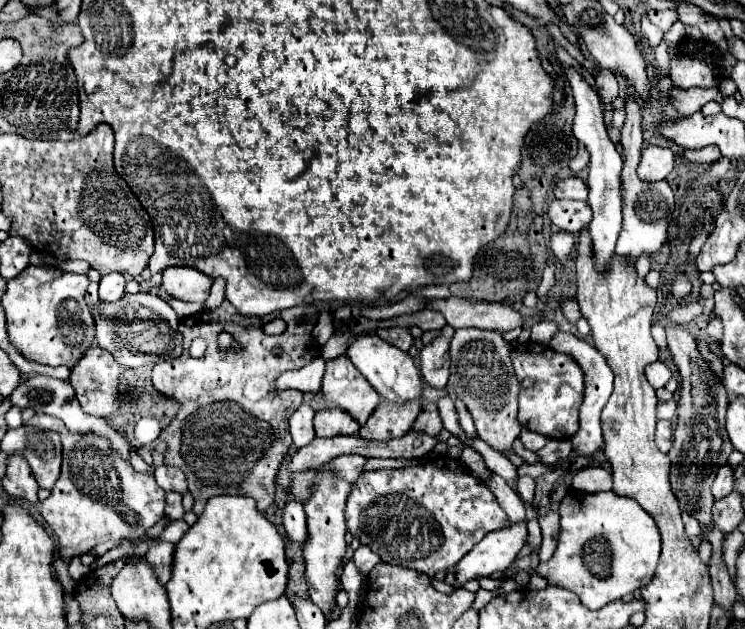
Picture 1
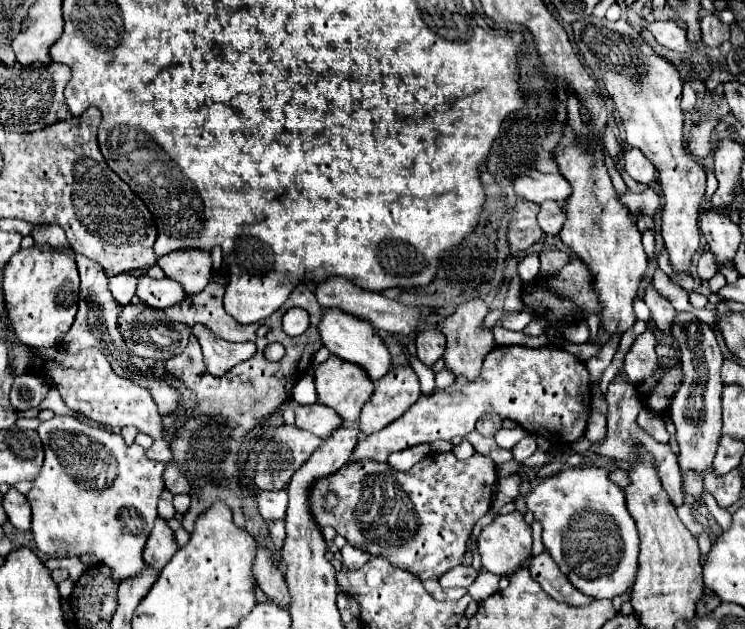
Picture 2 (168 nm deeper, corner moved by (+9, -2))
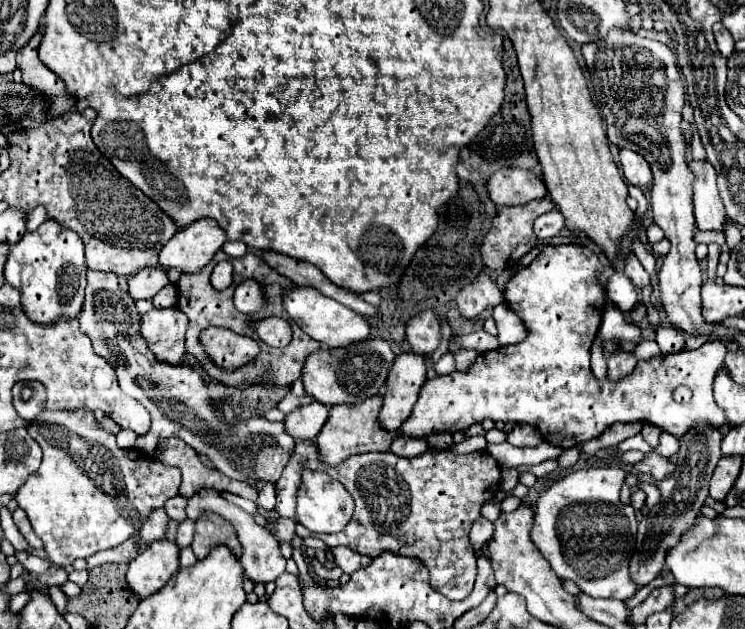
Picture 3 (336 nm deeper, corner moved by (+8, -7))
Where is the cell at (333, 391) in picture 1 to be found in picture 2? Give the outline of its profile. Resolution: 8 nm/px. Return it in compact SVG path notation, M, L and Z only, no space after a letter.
M333 355L315 367L315 387L319 403L335 409L345 423L357 423L361 407L373 393L373 383L361 367Z

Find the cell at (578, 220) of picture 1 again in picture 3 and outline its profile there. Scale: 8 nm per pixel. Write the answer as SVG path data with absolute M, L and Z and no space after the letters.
M554 208L548 214L538 216L538 220L534 222L534 230L538 232L540 240L556 236L562 228L564 228L564 220L562 220L562 212L558 212L558 208Z

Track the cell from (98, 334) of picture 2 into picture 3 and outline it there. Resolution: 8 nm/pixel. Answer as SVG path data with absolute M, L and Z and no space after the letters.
M88 270L86 302L78 320L82 332L92 340L94 352L114 366L120 388L128 396L140 400L152 416L150 432L136 440L136 450L152 455L158 440L176 436L190 444L198 454L206 454L214 468L228 478L250 484L256 484L256 480L278 482L296 444L296 440L284 432L282 422L268 422L262 416L250 416L236 424L220 420L212 406L208 384L194 366L160 364L150 348L146 348L146 340L142 340L140 334L140 314L134 300L130 300L130 294L120 288L116 274Z

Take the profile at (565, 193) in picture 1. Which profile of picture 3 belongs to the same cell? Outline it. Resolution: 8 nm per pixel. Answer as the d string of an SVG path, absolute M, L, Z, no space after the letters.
M502 168L494 172L486 182L486 190L496 206L516 206L546 196L544 182L522 168Z

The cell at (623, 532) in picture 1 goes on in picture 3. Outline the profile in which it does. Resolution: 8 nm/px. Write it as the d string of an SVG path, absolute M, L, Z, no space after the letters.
M620 466L614 468L588 468L588 470L576 470L550 486L536 502L536 514L534 514L534 530L532 540L544 554L544 558L550 562L552 570L566 580L572 580L580 586L580 590L594 598L616 598L616 600L628 600L634 596L638 588L634 588L634 582L628 574L628 562L634 554L634 534L638 528L638 522L634 518L634 508L622 504L620 500L620 488L626 480L628 472Z

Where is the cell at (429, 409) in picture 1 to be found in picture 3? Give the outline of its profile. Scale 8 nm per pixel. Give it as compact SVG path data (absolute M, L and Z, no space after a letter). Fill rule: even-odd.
M546 246L532 264L518 270L504 288L504 302L520 316L528 330L524 342L478 354L466 374L452 372L426 380L410 418L398 428L398 434L426 438L436 432L466 430L484 418L492 418L494 422L532 424L546 442L572 448L598 438L616 422L642 420L678 440L682 440L690 428L698 428L698 424L728 430L726 414L712 396L714 376L726 356L726 346L720 340L696 350L640 360L636 368L618 382L608 378L598 380L592 374L590 344L598 334L606 304L606 290L598 280L602 272L604 264L588 246ZM680 384L694 390L688 404L678 404L672 398L672 390Z

